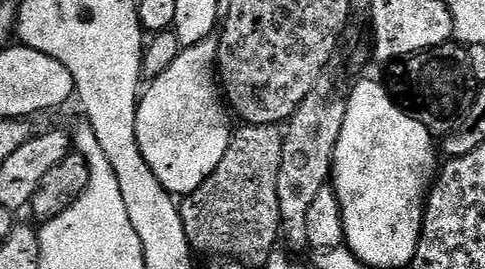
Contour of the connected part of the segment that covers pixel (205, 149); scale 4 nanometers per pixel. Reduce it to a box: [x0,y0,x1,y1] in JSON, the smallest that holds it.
[136,34,233,196]

